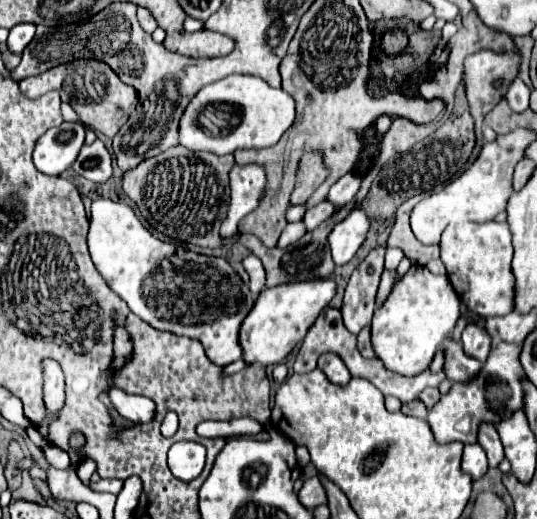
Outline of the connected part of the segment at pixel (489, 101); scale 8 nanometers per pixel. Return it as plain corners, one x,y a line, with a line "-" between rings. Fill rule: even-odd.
478,51
472,53
464,59
464,73
462,73
462,85
466,91
466,99
468,99
468,107
470,107
470,115
474,119
474,127
478,127
476,137
482,137
480,133
480,125
484,121
484,115
502,99
502,95
506,93
506,85
516,77
518,73
518,65
520,65
520,55
514,53
494,53
494,51
-
504,77
504,87
496,89
492,87
492,81

